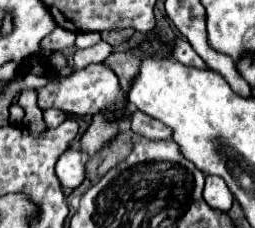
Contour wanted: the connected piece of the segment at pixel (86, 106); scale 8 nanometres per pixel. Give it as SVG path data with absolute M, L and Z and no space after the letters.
M91 64L87 68L81 68L73 76L61 82L51 80L45 88L37 90L37 96L39 96L37 104L41 110L59 108L65 114L73 114L73 116L93 116L101 112L107 120L117 120L127 110L127 96L119 84L119 78L105 64Z

